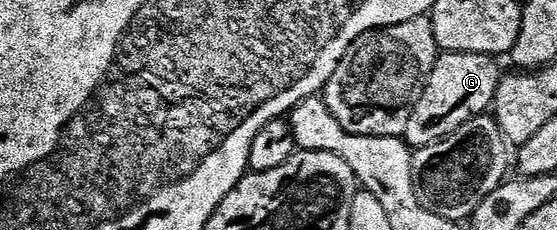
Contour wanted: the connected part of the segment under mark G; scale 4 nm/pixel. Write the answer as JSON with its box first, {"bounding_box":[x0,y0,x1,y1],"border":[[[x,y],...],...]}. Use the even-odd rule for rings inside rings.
{"bounding_box":[403,52,502,149],"border":[[[444,52],[437,55],[436,65],[424,83],[418,102],[412,107],[406,122],[403,139],[413,149],[438,142],[446,138],[471,116],[487,113],[496,99],[496,88],[500,85],[502,69],[493,57],[482,52]]]}

